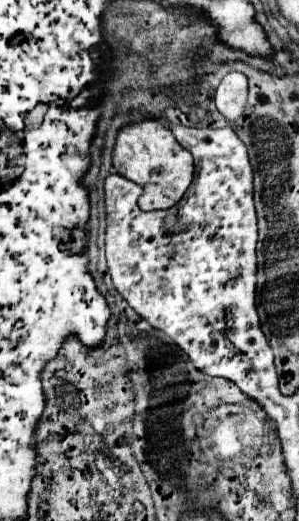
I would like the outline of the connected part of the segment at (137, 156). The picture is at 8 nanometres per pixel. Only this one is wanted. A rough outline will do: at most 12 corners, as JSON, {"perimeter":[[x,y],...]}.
{"perimeter":[[161,120],[123,128],[113,166],[147,190],[141,210],[175,206],[191,152]]}

